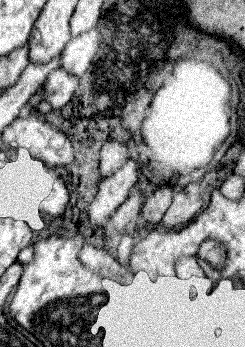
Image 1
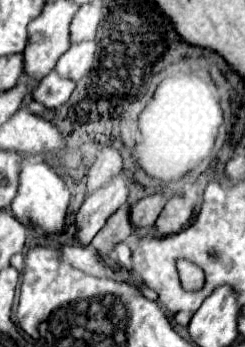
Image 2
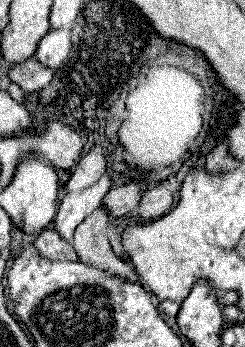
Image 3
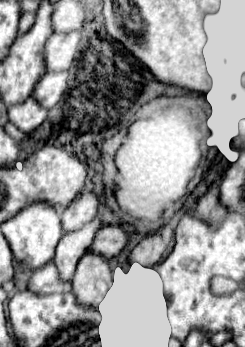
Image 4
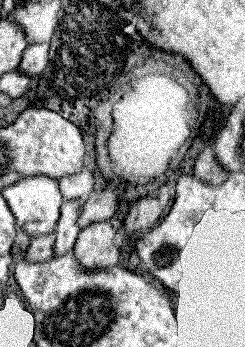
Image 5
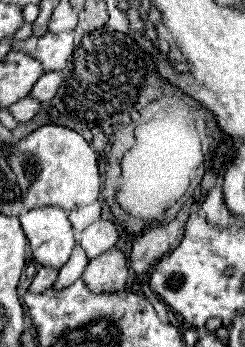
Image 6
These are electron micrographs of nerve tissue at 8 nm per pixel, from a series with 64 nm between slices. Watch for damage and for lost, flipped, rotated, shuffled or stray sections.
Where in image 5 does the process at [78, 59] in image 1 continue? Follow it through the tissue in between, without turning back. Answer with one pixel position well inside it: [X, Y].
[35, 60]

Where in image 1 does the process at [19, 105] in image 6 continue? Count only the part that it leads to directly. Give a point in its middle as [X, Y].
[60, 88]

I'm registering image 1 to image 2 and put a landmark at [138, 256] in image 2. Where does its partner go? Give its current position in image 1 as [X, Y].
[140, 257]

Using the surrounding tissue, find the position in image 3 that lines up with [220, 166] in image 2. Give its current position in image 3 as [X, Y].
[207, 149]

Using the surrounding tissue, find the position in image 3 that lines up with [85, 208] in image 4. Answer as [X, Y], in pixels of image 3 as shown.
[86, 179]

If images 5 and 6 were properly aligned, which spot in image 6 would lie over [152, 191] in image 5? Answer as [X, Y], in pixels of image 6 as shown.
[164, 216]

